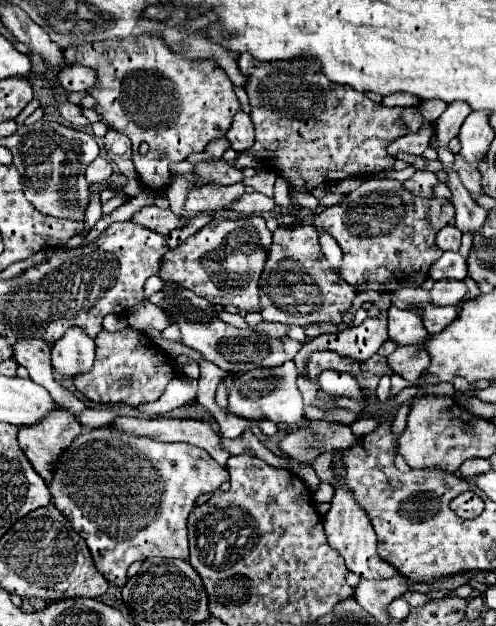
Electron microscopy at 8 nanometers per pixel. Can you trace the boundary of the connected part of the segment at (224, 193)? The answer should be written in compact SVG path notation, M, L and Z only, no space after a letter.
M209 184L203 188L193 188L187 194L185 200L185 210L187 210L187 220L203 210L223 210L227 208L233 200L239 200L243 196L243 184L233 184L233 186L219 186L219 184Z

